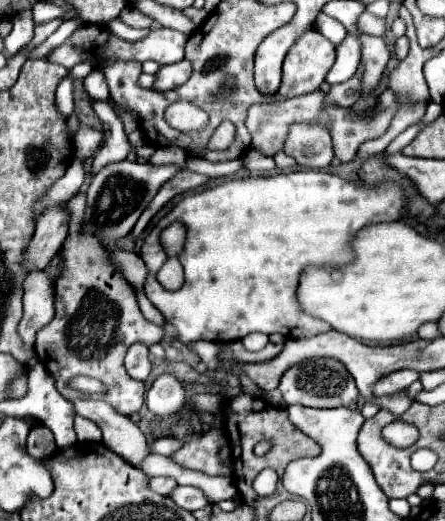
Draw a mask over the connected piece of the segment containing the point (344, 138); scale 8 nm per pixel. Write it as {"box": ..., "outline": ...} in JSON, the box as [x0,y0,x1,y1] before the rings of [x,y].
{"box":[247,90,401,162],"outline":[[[321,90],[309,92],[309,94],[301,94],[295,98],[287,98],[283,102],[273,102],[273,104],[253,104],[249,108],[247,114],[247,130],[251,132],[253,138],[253,148],[265,156],[273,156],[277,152],[283,152],[283,144],[289,136],[289,126],[293,124],[309,124],[309,126],[325,126],[333,138],[333,150],[335,156],[341,162],[351,162],[355,158],[355,152],[359,148],[359,144],[363,144],[365,140],[371,138],[379,138],[387,132],[393,116],[397,114],[397,110],[401,108],[401,104],[395,100],[395,92],[393,90],[385,90],[379,96],[377,106],[365,110],[365,112],[357,112],[353,108],[341,108],[337,104],[331,106],[323,106],[325,94]]]}

